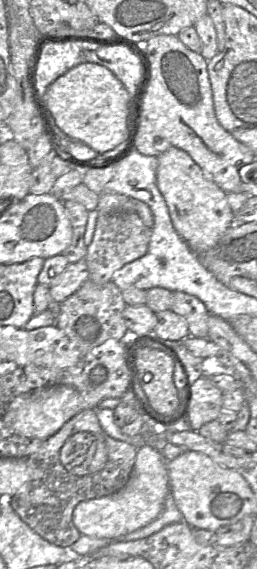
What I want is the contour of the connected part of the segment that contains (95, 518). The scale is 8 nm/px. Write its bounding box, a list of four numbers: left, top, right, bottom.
[72,445,170,538]

